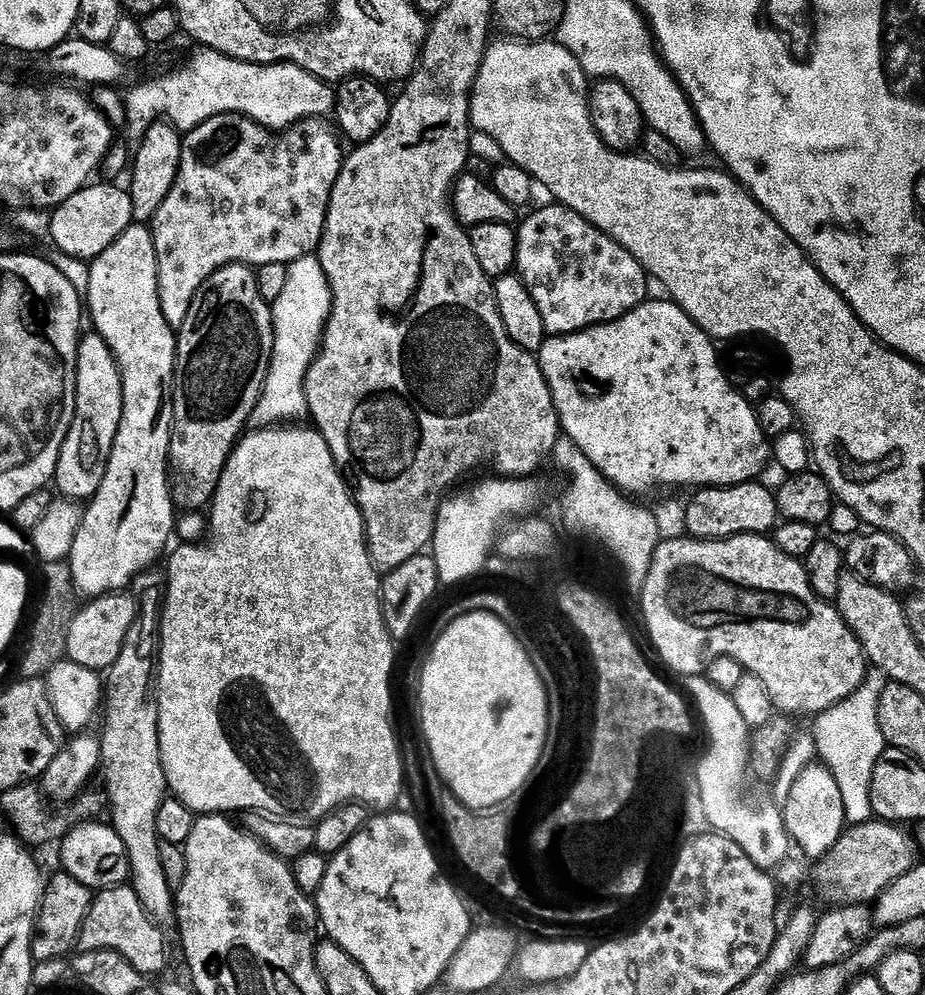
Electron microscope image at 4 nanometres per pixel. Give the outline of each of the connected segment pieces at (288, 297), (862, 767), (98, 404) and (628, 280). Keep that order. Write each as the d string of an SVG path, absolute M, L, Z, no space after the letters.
M315 255L303 256L288 265L286 287L276 304L271 305L272 321L276 337L272 369L266 378L266 386L251 423L256 426L276 426L281 422L292 422L295 416L304 416L308 403L304 397L304 379L315 360L320 337L332 312L332 291L319 259Z
M869 671L859 690L830 710L821 712L815 717L813 724L816 725L810 729L810 735L816 741L819 763L828 768L834 781L838 782L849 825L867 824L874 816L870 802L870 782L874 778L874 766L886 747L884 735L878 726L878 702L885 683L884 673Z
M95 334L85 335L76 359L76 417L60 451L54 477L59 495L72 502L87 502L95 496L106 478L108 459L122 422L124 383L120 367L106 342Z
M559 202L531 212L518 228L515 271L530 290L549 337L571 336L595 324L608 324L649 299L650 277L643 266L582 214Z

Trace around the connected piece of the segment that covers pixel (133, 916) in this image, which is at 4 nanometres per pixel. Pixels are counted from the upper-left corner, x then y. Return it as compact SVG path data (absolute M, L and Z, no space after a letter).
M131 886L105 888L95 893L92 909L82 926L79 947L85 952L119 952L124 960L152 978L155 972L162 971L168 964L168 940L156 924L159 923L148 915Z

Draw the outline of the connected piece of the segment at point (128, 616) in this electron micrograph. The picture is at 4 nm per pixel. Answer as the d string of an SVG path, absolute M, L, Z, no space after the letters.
M127 591L110 592L107 596L97 596L87 601L88 605L77 611L76 617L70 622L68 631L67 659L72 660L78 666L86 666L86 670L104 674L109 668L118 662L118 654L122 654L122 646L128 640L130 630L136 625L138 619L138 603L132 596L127 596Z

